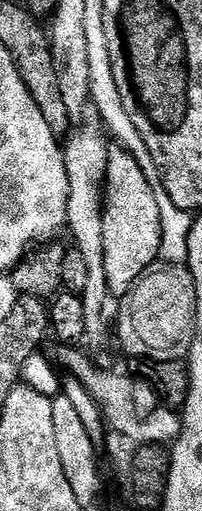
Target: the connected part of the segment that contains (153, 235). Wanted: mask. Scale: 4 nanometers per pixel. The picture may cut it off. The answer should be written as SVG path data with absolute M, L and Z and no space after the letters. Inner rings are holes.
M117 144L109 145L107 154L107 174L104 183L104 208L102 240L105 251L106 278L109 293L120 299L128 293L136 280L152 264L159 261L161 250L161 214L153 183L145 176L145 171L135 161L134 156Z

